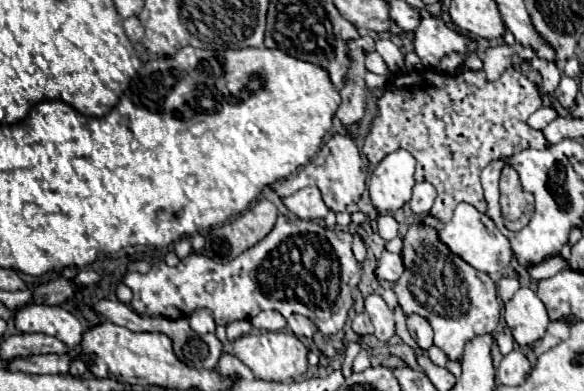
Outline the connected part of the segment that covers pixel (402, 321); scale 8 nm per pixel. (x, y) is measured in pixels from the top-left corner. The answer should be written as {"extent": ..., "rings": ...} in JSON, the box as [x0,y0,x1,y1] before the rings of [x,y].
{"extent":[394,305,417,347],"rings":[[[397,305],[395,311],[397,312],[394,314],[396,334],[403,340],[404,343],[409,343],[411,347],[417,347],[417,345],[415,345],[415,341],[413,341],[413,338],[407,329],[405,314],[400,314],[402,311],[400,305]]]}

